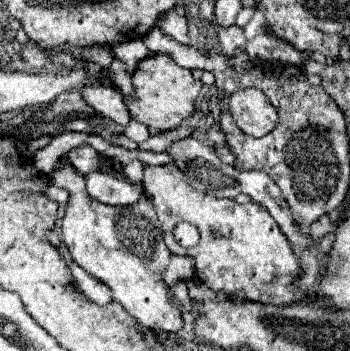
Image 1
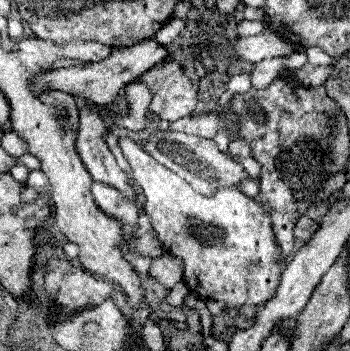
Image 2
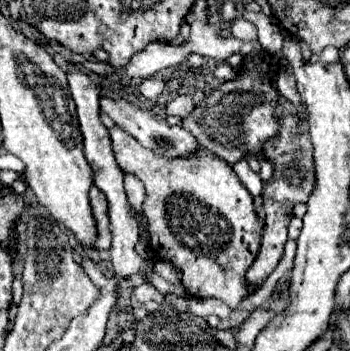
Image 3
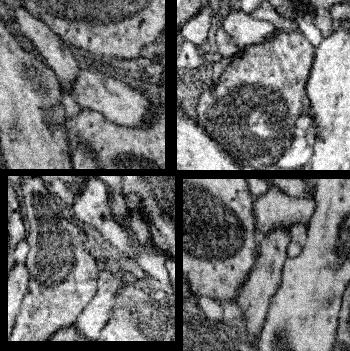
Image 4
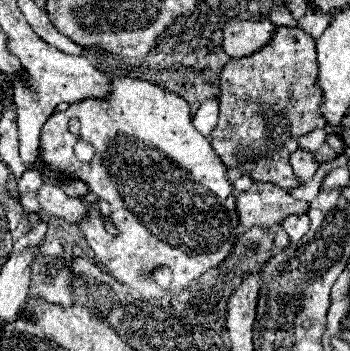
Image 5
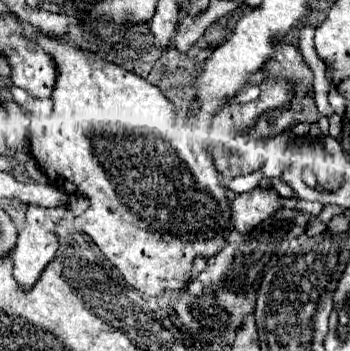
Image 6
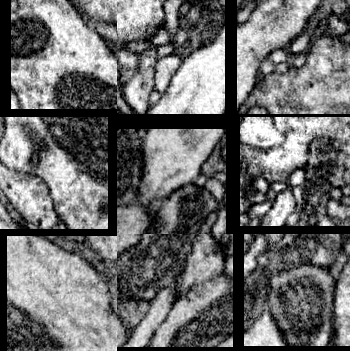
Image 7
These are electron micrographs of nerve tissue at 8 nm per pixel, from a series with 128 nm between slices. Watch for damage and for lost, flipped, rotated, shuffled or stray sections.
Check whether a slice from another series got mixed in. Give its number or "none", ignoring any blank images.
none

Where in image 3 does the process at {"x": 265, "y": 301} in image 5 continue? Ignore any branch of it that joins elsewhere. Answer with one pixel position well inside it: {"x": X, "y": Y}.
{"x": 336, "y": 236}

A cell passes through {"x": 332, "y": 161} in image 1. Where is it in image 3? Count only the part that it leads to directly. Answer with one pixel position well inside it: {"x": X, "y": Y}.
{"x": 294, "y": 179}

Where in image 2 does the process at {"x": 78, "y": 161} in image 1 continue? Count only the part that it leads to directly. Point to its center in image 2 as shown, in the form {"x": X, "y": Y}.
{"x": 92, "y": 142}

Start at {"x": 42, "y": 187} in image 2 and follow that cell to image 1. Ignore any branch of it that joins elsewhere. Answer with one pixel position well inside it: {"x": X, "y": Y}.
{"x": 56, "y": 194}

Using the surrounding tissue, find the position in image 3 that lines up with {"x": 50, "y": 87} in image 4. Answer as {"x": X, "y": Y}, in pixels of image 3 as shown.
{"x": 60, "y": 94}

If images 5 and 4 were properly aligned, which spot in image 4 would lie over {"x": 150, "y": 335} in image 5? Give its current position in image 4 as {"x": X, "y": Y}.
{"x": 157, "y": 324}

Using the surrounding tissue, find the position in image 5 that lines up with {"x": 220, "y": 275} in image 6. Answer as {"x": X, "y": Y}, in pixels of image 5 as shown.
{"x": 214, "y": 274}

